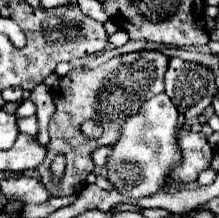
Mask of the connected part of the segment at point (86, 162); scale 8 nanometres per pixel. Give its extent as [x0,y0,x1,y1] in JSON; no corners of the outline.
[41,50,169,196]

